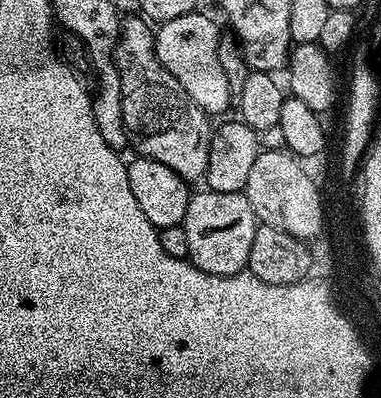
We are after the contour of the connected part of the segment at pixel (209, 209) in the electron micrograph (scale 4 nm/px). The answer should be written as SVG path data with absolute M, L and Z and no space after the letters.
M201 189L198 195L197 192L190 194L183 222L189 262L203 269L203 273L238 275L249 266L251 243L255 238L258 224L257 214L251 209L251 201L247 201L242 192L215 193Z

